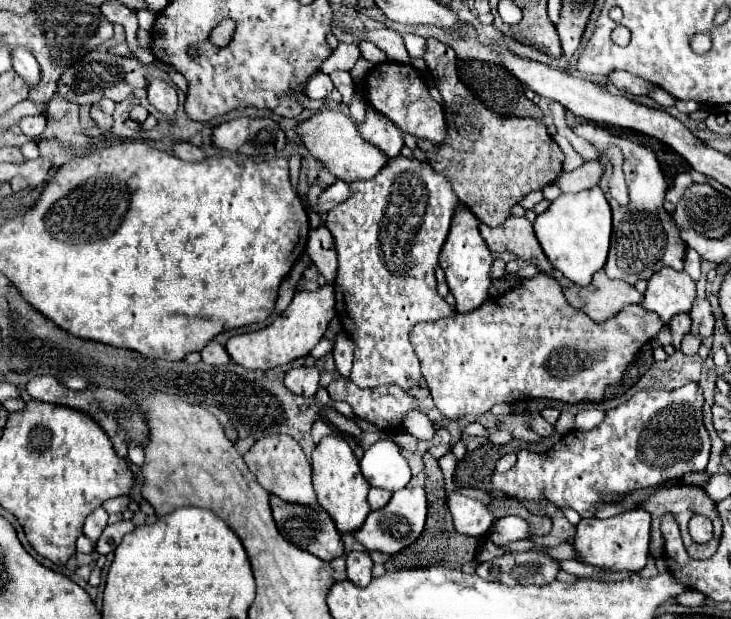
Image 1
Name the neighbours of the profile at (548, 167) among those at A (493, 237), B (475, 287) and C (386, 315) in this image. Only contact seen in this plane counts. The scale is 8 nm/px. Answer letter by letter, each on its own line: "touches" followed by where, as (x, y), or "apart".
A: touches (495, 226)
B: touches (473, 214)
C: touches (449, 182)

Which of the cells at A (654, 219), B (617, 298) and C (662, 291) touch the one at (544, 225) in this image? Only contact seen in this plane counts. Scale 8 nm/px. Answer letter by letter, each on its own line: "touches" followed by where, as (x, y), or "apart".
A: touches (608, 248)
B: touches (576, 282)
C: apart

